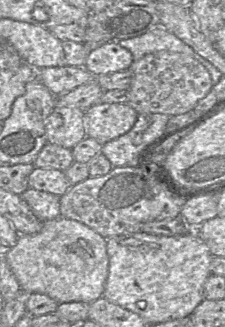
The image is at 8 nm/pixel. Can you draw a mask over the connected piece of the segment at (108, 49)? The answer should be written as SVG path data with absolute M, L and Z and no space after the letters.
M109 41L88 53L85 68L95 77L127 70L134 62L129 50L117 41Z

